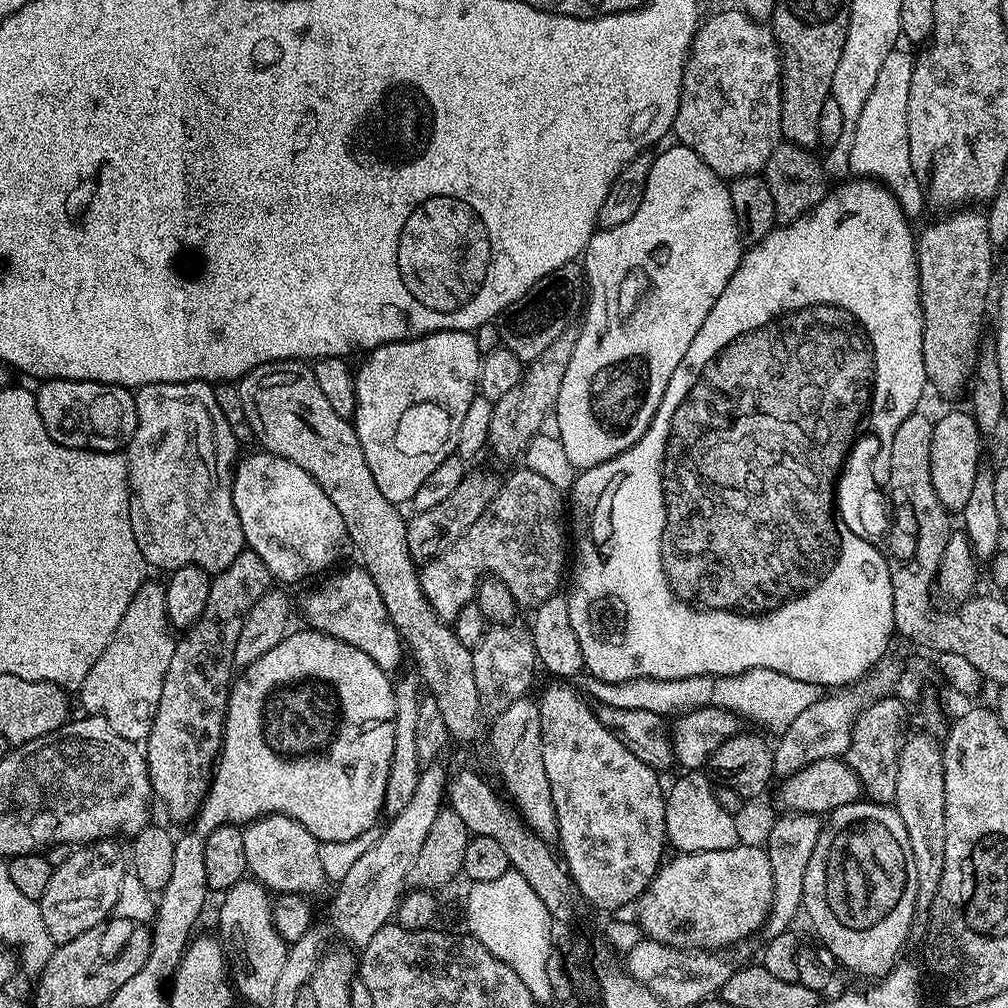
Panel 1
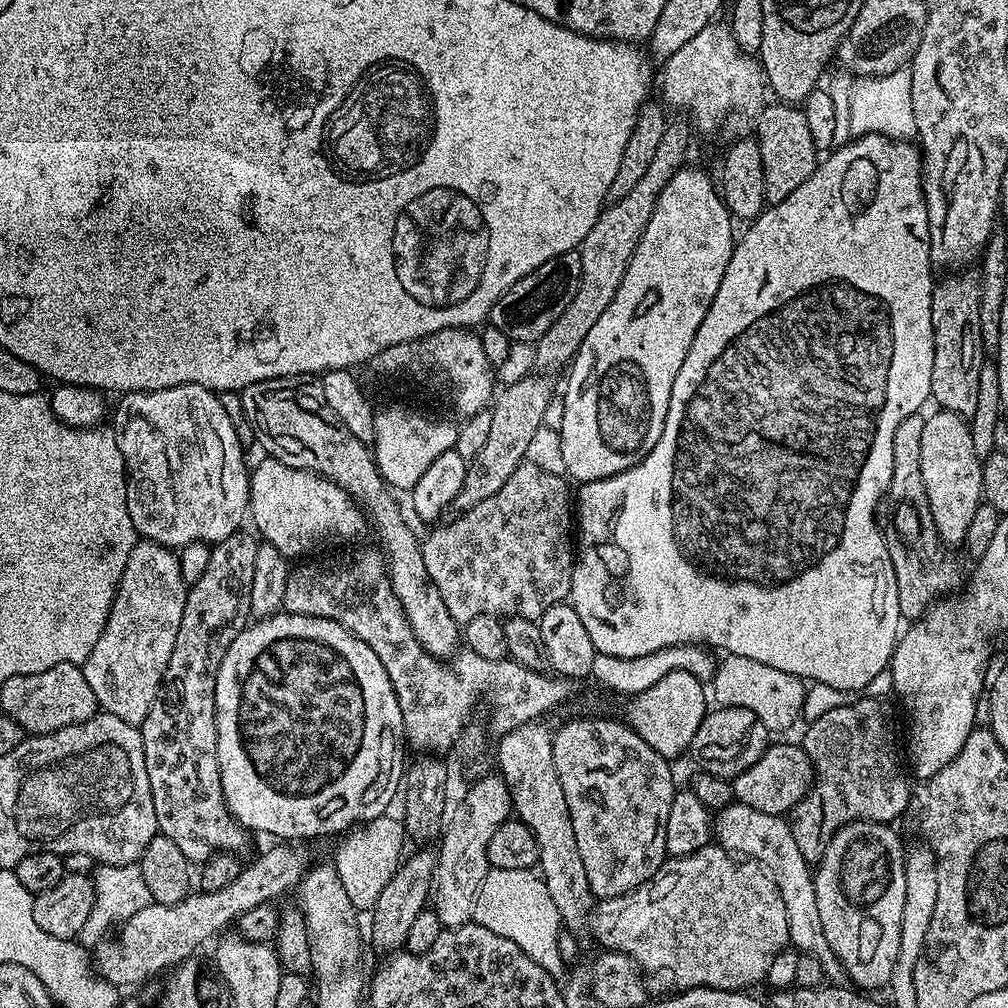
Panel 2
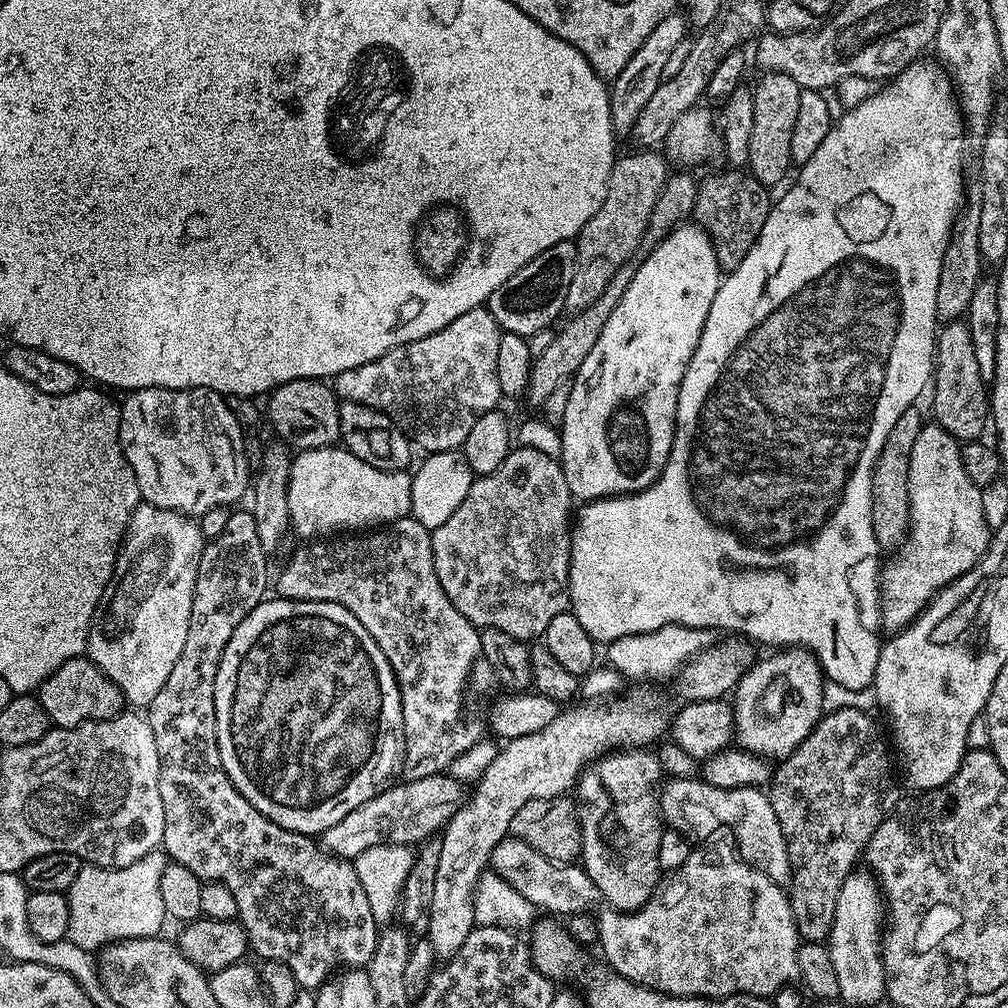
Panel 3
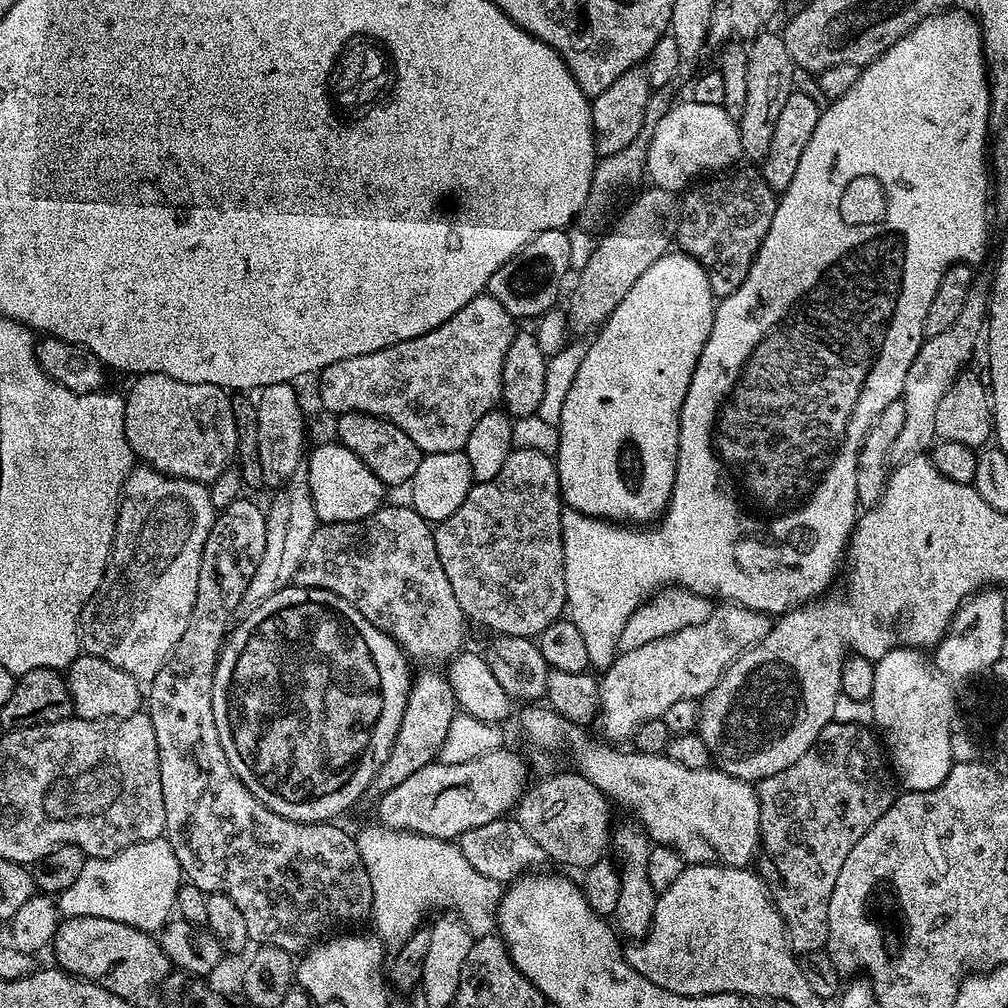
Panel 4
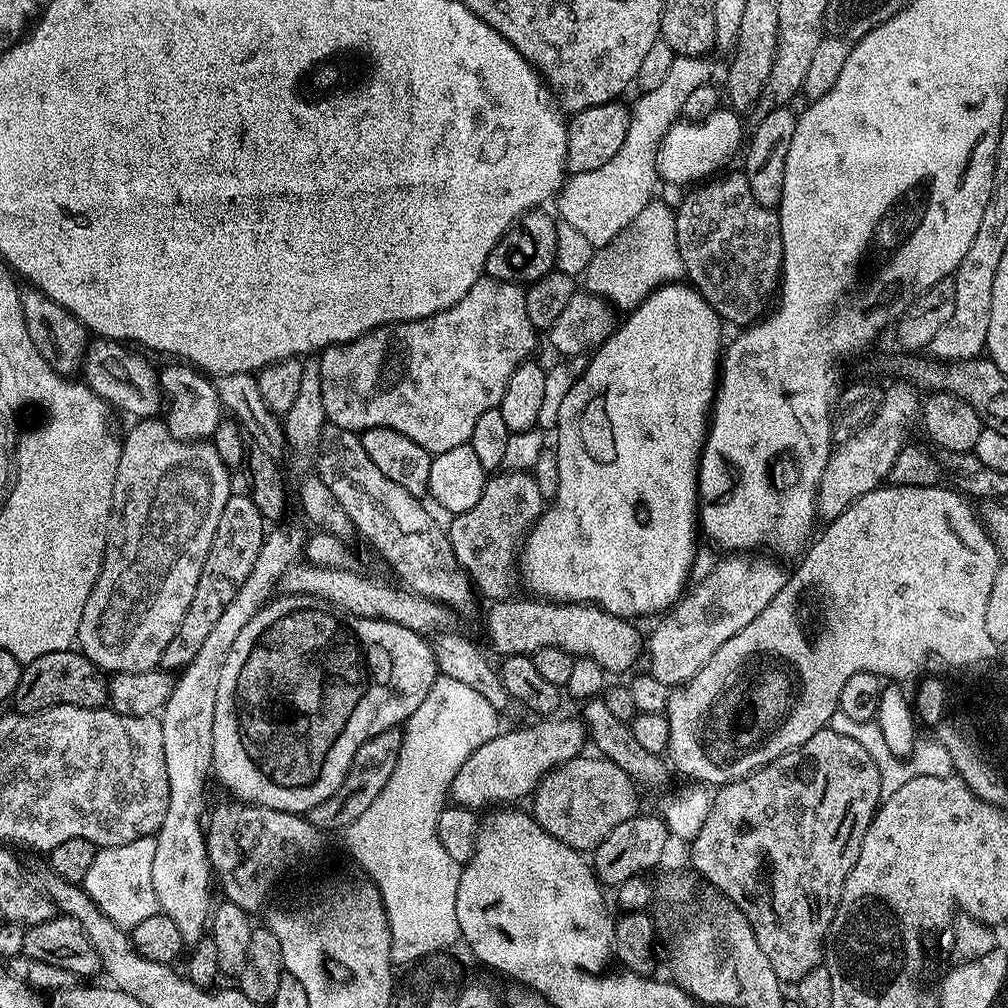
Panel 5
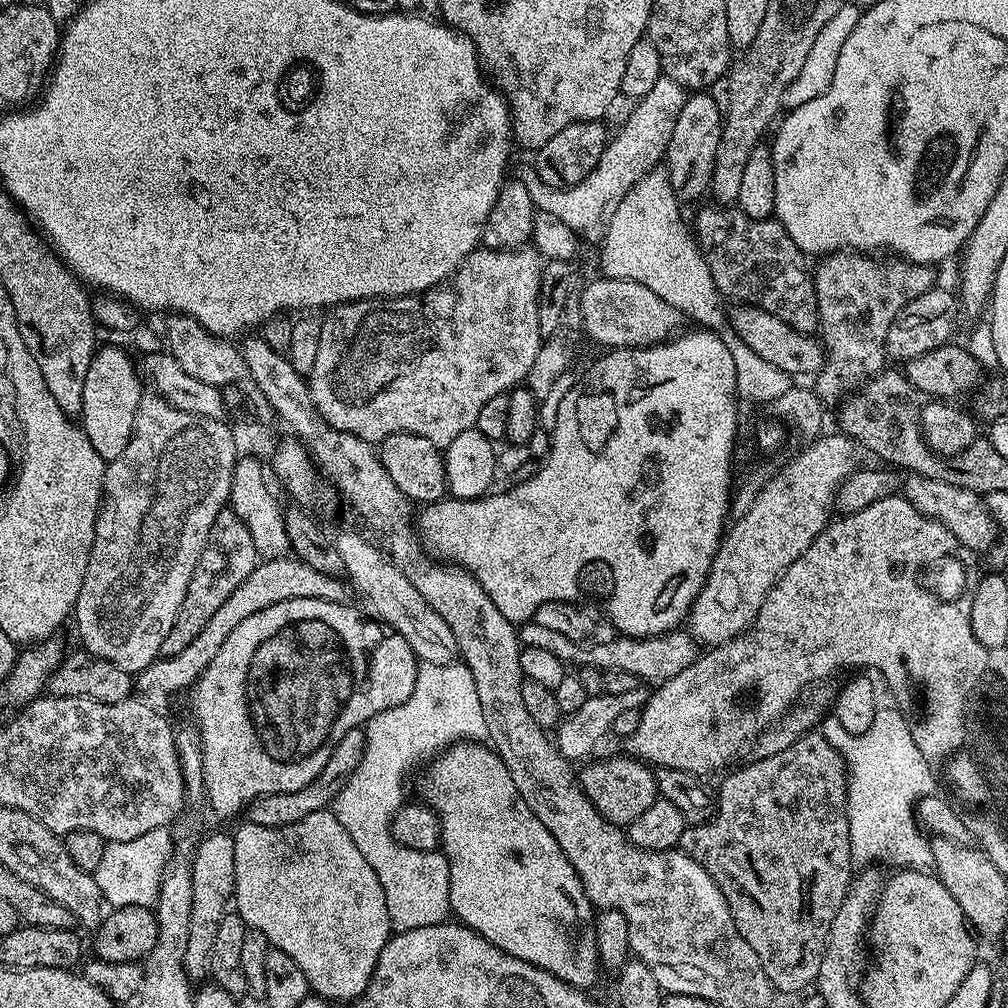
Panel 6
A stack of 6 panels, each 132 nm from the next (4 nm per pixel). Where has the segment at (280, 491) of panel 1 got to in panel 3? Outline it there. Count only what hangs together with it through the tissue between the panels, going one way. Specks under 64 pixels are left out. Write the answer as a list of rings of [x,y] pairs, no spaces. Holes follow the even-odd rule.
[[[343,446],[330,448],[305,448],[292,458],[292,469],[288,479],[288,518],[291,531],[297,532],[304,542],[317,538],[328,538],[333,534],[356,534],[361,530],[375,530],[385,524],[392,524],[411,513],[412,476],[407,471],[387,472],[362,462]]]

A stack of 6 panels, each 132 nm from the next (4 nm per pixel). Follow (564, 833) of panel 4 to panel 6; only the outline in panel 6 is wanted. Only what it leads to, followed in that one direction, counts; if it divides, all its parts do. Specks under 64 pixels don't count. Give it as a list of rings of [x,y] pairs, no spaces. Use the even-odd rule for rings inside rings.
[[[626,754],[622,758],[608,758],[580,768],[580,788],[590,802],[612,824],[629,826],[641,817],[658,799],[655,771],[645,762]]]

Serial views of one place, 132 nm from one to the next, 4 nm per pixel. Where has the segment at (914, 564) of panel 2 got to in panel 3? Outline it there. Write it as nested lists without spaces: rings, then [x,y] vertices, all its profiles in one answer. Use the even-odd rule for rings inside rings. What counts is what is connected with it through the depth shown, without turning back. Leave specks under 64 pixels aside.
[[[916,406],[908,408],[906,414],[902,414],[902,418],[894,422],[894,430],[890,430],[872,471],[872,525],[876,543],[881,549],[899,549],[900,545],[908,539],[910,450],[914,450],[914,441],[917,440],[922,427],[918,409],[919,407]]]

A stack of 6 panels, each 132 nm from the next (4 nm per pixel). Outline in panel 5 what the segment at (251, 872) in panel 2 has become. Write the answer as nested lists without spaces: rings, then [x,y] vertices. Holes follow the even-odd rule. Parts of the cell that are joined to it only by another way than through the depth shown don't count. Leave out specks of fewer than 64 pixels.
[[[540,718],[535,722],[537,724],[532,724],[529,728],[516,728],[513,732],[508,732],[508,730],[501,731],[499,736],[490,738],[490,742],[486,742],[486,746],[478,746],[478,750],[474,750],[474,754],[470,754],[470,758],[466,758],[466,762],[462,762],[462,770],[458,770],[458,774],[454,778],[450,789],[450,800],[453,805],[462,808],[471,808],[473,810],[483,810],[491,809],[493,806],[508,806],[513,802],[520,802],[520,800],[525,796],[525,798],[531,797],[535,793],[536,785],[539,784],[542,777],[547,775],[548,772],[553,771],[559,764],[566,763],[567,760],[574,759],[576,756],[581,755],[585,751],[584,744],[586,748],[586,729],[579,719],[576,720],[556,720],[560,718]]]

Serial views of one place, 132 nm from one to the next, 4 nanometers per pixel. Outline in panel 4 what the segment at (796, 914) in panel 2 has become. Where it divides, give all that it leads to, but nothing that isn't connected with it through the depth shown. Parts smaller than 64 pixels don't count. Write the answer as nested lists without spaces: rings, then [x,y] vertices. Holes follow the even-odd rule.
[[[528,706],[520,716],[524,732],[540,748],[553,748],[556,752],[569,752],[579,773],[605,796],[616,800],[624,808],[629,808],[642,825],[643,831],[657,844],[665,844],[684,855],[688,864],[711,864],[723,862],[734,868],[748,868],[751,860],[757,859],[761,851],[760,843],[760,803],[756,789],[749,781],[739,780],[714,766],[691,769],[672,761],[669,756],[646,754],[629,750],[619,752],[619,747],[576,736],[577,729],[566,718],[559,716],[547,706]]]

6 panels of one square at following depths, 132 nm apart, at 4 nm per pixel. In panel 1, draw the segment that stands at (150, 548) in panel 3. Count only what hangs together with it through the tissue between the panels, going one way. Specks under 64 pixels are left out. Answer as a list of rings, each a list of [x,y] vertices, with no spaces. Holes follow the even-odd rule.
[[[146,582],[138,590],[134,602],[130,602],[122,622],[118,622],[114,638],[106,646],[106,650],[102,650],[98,662],[90,666],[90,674],[86,674],[86,678],[80,684],[78,695],[84,703],[83,711],[93,716],[100,716],[110,726],[110,730],[114,730],[114,734],[122,738],[137,742],[147,741],[154,722],[154,714],[158,710],[158,698],[162,698],[162,682],[166,678],[170,658],[176,649],[176,640],[171,634],[173,635],[166,614],[164,584]]]

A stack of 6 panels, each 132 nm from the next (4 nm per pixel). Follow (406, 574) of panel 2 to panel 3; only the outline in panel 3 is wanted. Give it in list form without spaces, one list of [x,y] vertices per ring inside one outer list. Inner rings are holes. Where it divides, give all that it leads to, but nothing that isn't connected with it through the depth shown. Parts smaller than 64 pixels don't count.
[[[295,380],[278,386],[267,397],[266,420],[289,449],[330,448],[340,440],[340,405],[335,391],[319,380]]]

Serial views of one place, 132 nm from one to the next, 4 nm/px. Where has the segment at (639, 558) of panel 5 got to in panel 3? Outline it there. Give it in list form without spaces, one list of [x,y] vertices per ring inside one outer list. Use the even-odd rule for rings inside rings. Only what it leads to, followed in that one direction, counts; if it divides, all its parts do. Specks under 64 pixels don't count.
[[[695,222],[677,225],[647,255],[648,257],[640,265],[638,263],[635,265],[630,286],[626,286],[618,306],[614,306],[614,314],[610,314],[610,318],[606,318],[606,326],[602,326],[602,334],[598,334],[598,342],[594,342],[594,350],[590,350],[590,354],[586,354],[586,362],[582,362],[582,366],[576,371],[569,387],[569,401],[566,403],[565,418],[558,428],[561,436],[561,452],[558,459],[564,469],[566,486],[577,501],[600,500],[600,502],[604,502],[609,496],[629,496],[632,492],[641,492],[643,488],[650,487],[659,478],[661,470],[664,469],[670,458],[672,439],[676,433],[676,407],[682,378],[686,374],[686,366],[698,346],[698,338],[702,338],[706,314],[710,314],[710,302],[714,302],[714,294],[718,294],[720,289],[722,269],[715,257],[715,248],[711,238]]]

